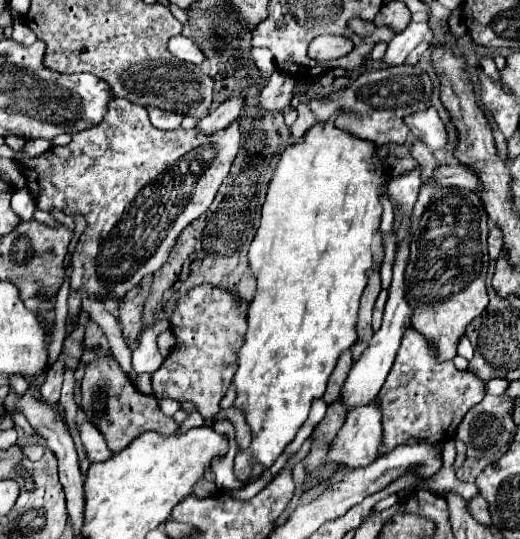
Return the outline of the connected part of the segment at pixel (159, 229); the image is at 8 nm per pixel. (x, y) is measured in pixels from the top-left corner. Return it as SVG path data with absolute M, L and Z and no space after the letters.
M113 97L101 123L71 135L69 145L51 147L35 159L19 161L27 177L27 189L37 199L39 209L55 207L63 213L83 213L87 217L87 229L73 253L71 287L101 301L121 301L133 295L141 279L153 275L167 261L169 249L173 249L181 231L209 209L239 151L239 127L241 119L217 133L197 133L197 129L161 131L149 123L145 107Z

